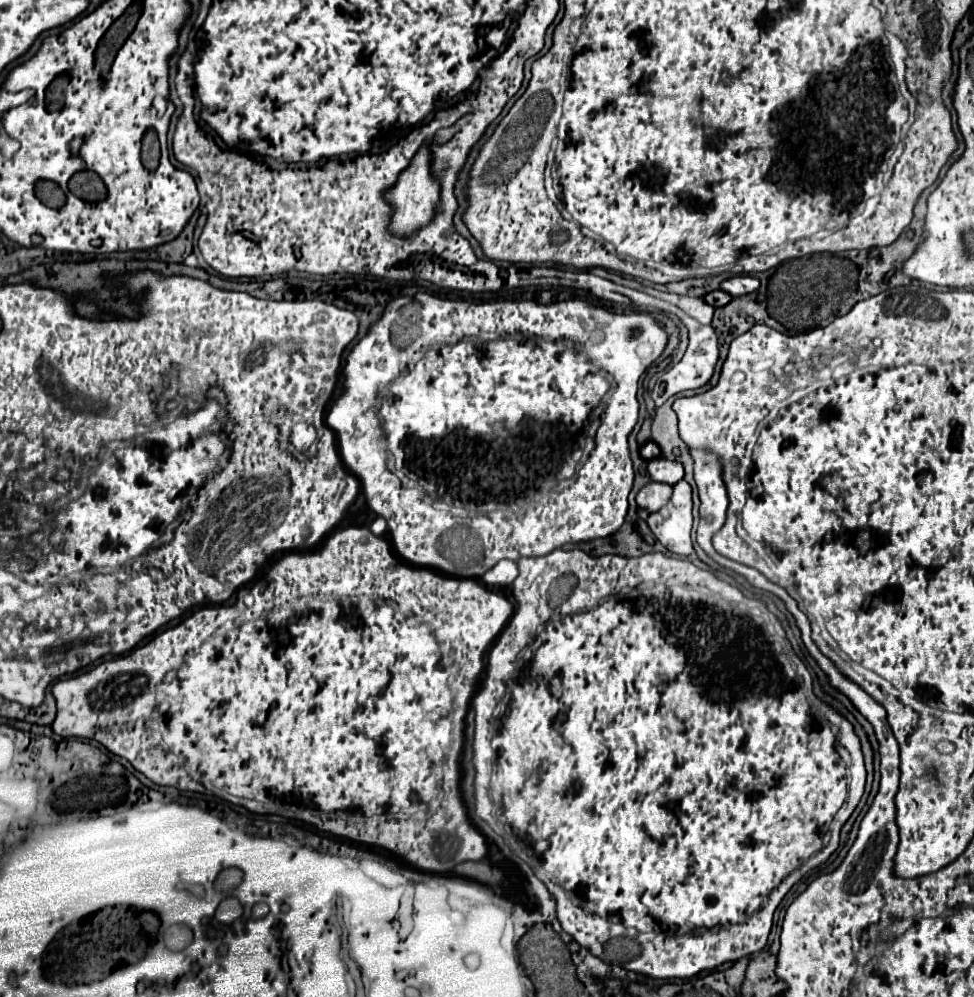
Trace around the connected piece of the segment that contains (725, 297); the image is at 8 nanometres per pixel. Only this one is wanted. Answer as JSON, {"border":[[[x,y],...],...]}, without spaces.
{"border":[[[718,289],[718,291],[708,293],[708,295],[704,297],[704,301],[706,301],[708,305],[712,305],[712,307],[724,307],[724,305],[728,305],[728,303],[732,301],[732,297],[730,297],[730,293]]]}

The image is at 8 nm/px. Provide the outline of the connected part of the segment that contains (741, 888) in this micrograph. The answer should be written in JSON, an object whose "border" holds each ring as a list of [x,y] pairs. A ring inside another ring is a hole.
{"border":[[[554,549],[546,557],[520,559],[518,569],[520,575],[512,583],[512,593],[518,601],[516,613],[512,615],[504,633],[498,635],[496,645],[492,645],[488,653],[486,679],[482,677],[480,691],[472,699],[475,712],[473,765],[476,771],[476,815],[504,837],[508,847],[532,867],[534,875],[556,897],[556,913],[562,929],[606,963],[622,965],[628,971],[654,979],[686,979],[704,969],[714,969],[722,963],[738,961],[740,957],[762,951],[772,929],[774,912],[782,899],[806,872],[825,863],[838,849],[841,829],[864,794],[867,773],[860,740],[853,726],[835,709],[814,697],[810,671],[792,653],[792,647],[788,651],[790,643],[786,642],[786,632],[779,619],[764,607],[764,603],[760,603],[759,598],[754,601],[757,599],[754,597],[747,597],[750,601],[742,603],[738,597],[728,599],[720,595],[716,587],[726,585],[722,585],[710,571],[694,567],[688,559],[666,557],[662,553],[648,553],[634,559],[620,555],[590,557],[580,549]],[[698,579],[708,579],[712,585],[698,585]],[[638,583],[656,585],[640,587]],[[518,645],[524,649],[520,663],[514,661],[518,655]],[[510,679],[512,685],[518,685],[518,691],[514,689],[514,693],[503,697]],[[814,710],[818,710],[826,721],[818,721],[812,715]],[[835,725],[840,733],[837,739],[830,727]],[[836,744],[842,745],[850,753],[850,787],[846,785],[846,769],[836,751]],[[826,833],[830,837],[824,846]]]}

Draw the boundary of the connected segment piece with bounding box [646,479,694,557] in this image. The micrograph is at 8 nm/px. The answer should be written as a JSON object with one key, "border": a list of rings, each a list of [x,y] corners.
{"border":[[[682,479],[678,485],[674,485],[672,499],[668,503],[668,515],[660,519],[658,515],[650,515],[648,527],[656,535],[656,539],[676,555],[692,555],[692,539],[690,539],[690,529],[692,529],[692,489],[690,485]]]}

